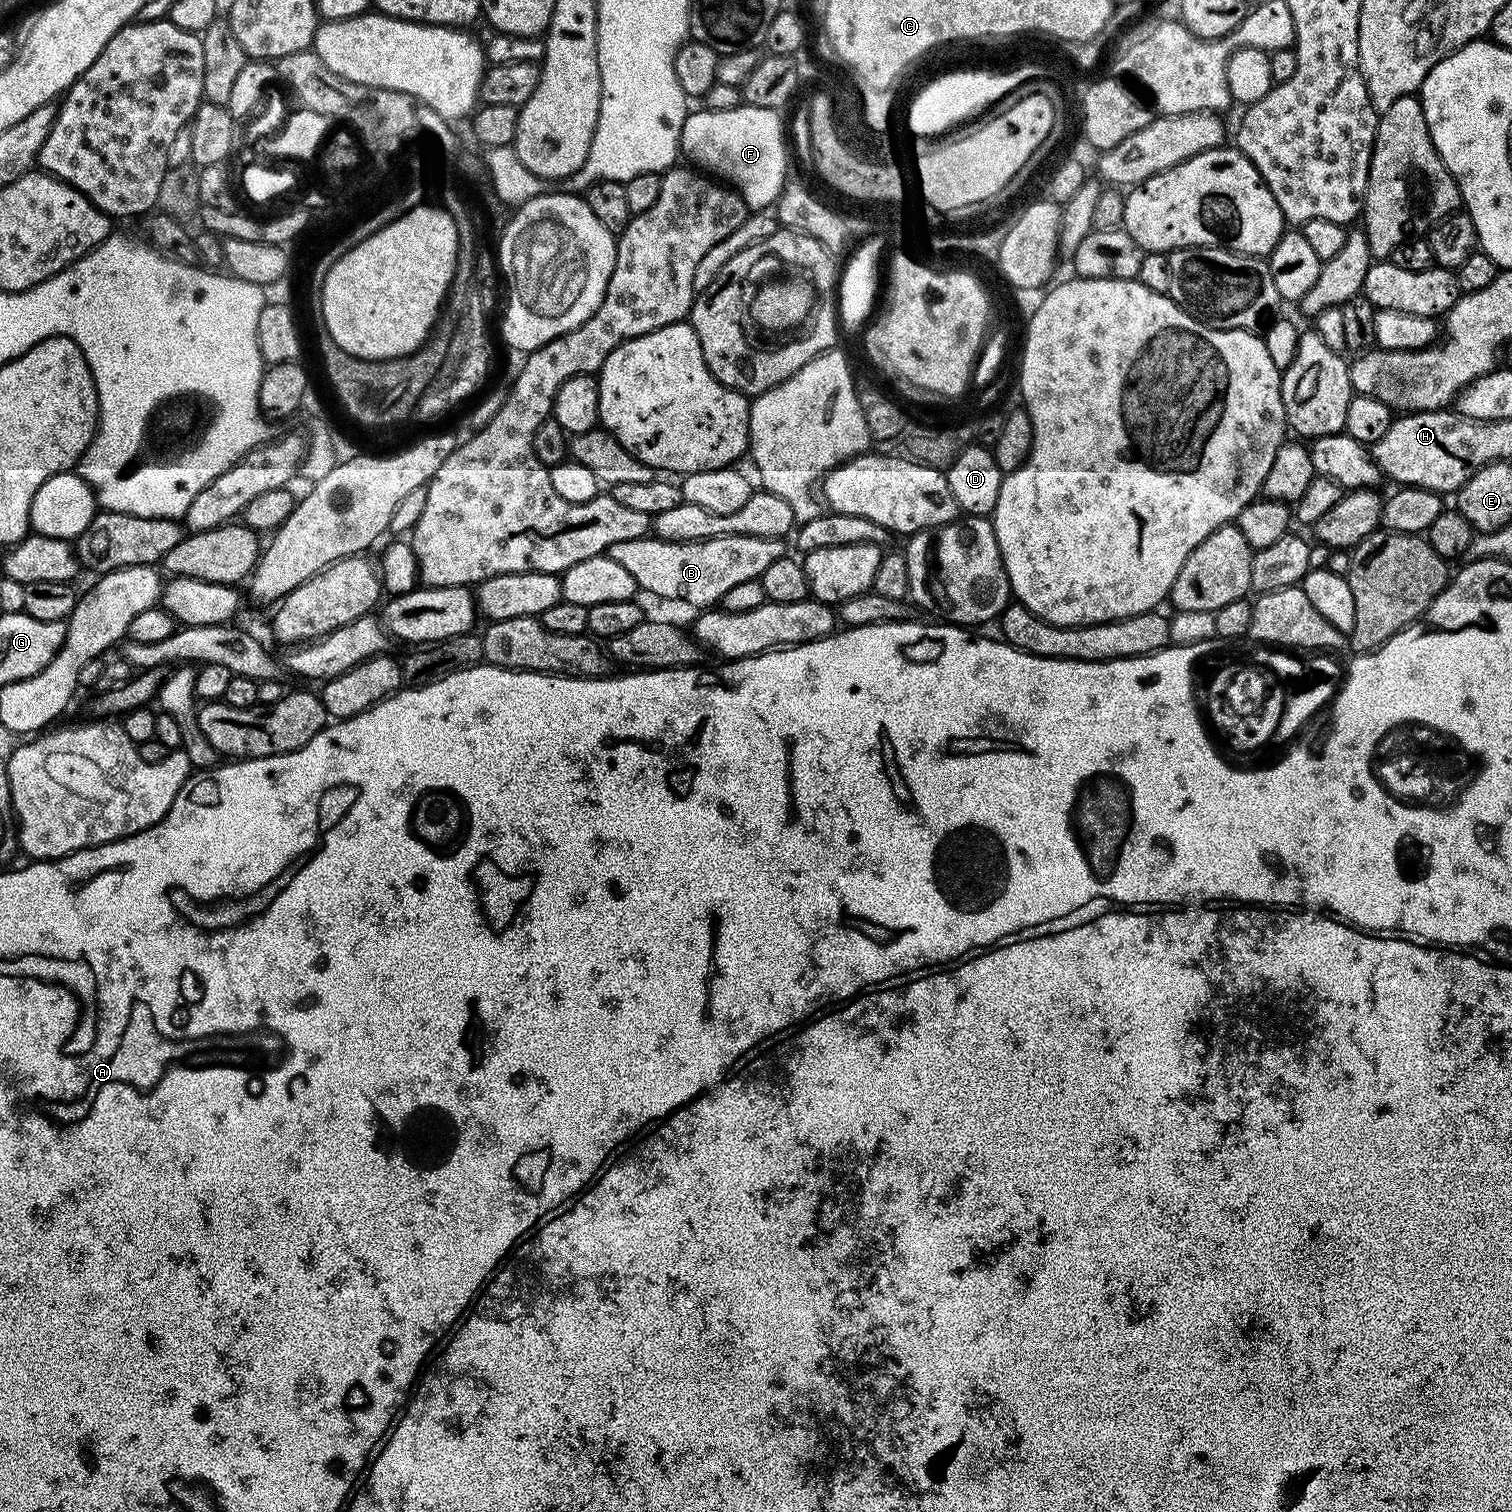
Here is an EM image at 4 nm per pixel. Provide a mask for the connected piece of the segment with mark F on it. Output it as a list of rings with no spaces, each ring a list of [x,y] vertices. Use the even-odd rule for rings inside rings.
[[[740,105],[734,110],[699,110],[689,113],[680,135],[681,153],[694,160],[699,169],[713,174],[734,187],[751,211],[763,211],[773,207],[784,190],[786,177],[786,148],[782,134],[781,113],[777,109]]]

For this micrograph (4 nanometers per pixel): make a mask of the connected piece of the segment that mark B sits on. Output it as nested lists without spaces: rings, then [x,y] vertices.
[[[646,535],[626,542],[614,542],[606,554],[631,574],[641,593],[649,592],[664,600],[685,600],[696,610],[708,610],[719,605],[733,586],[759,580],[771,564],[786,555],[784,546],[784,540],[753,536],[723,536],[683,544]]]

